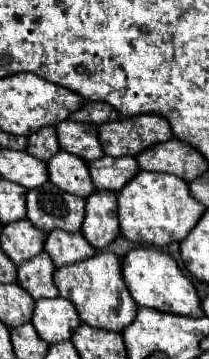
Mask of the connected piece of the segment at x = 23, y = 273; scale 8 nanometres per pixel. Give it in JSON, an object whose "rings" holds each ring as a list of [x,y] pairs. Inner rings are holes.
{"rings":[[[46,252],[38,254],[36,258],[30,258],[28,262],[22,262],[18,266],[18,284],[34,298],[56,298],[58,288],[52,282],[54,264]]]}

